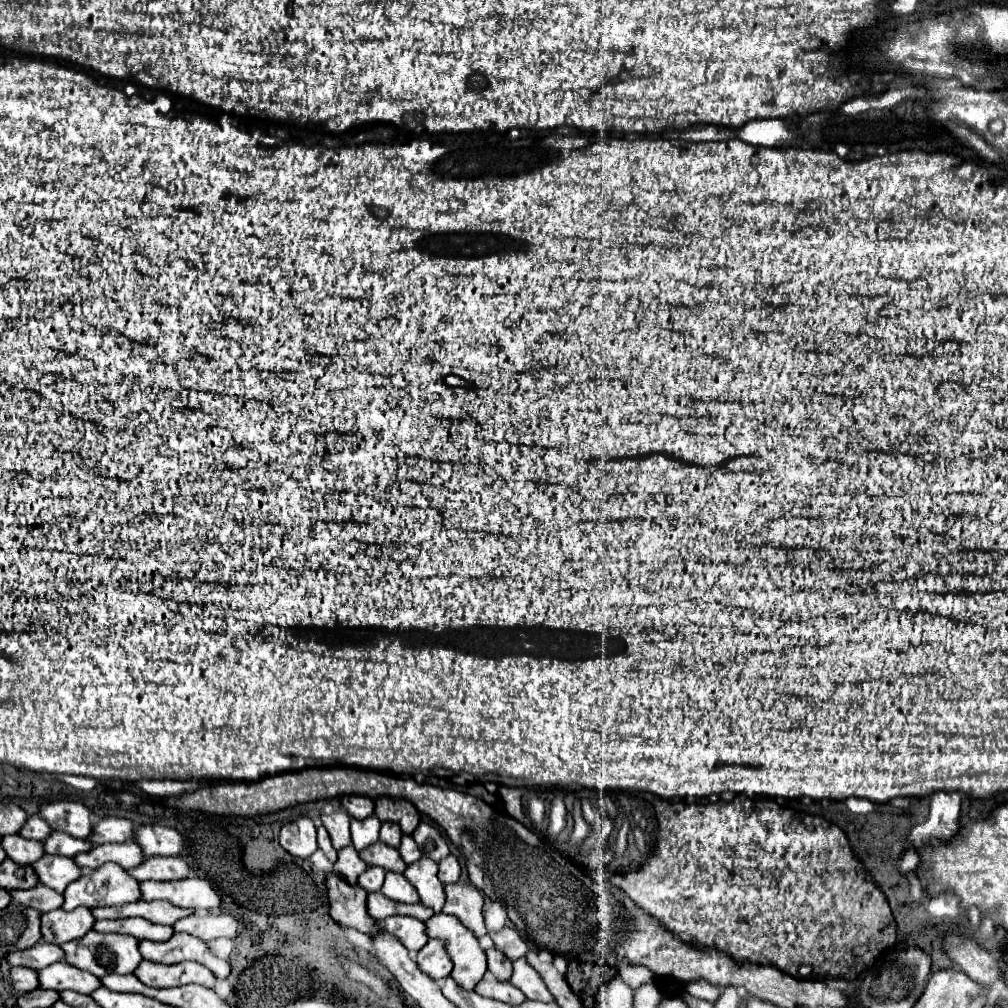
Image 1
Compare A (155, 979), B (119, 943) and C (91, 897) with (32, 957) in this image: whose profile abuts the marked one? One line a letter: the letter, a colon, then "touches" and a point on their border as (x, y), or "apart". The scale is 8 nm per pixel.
A: apart
B: touches (63, 952)
C: apart

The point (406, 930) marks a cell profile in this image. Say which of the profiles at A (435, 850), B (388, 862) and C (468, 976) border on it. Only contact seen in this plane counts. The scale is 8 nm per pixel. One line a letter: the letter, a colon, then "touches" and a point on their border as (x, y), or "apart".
A: apart
B: apart
C: touches (426, 930)

